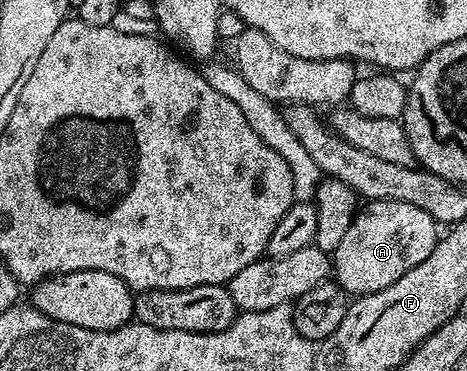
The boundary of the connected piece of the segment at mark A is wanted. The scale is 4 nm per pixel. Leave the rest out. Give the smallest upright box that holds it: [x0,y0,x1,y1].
[332,200,439,298]

